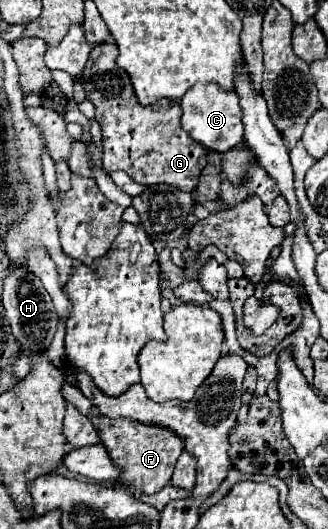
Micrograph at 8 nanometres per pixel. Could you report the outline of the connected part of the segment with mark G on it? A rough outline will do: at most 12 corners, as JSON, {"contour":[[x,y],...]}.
{"contour":[[95,45],[83,85],[103,169],[195,191],[207,149],[177,101],[139,105],[115,45]]}

